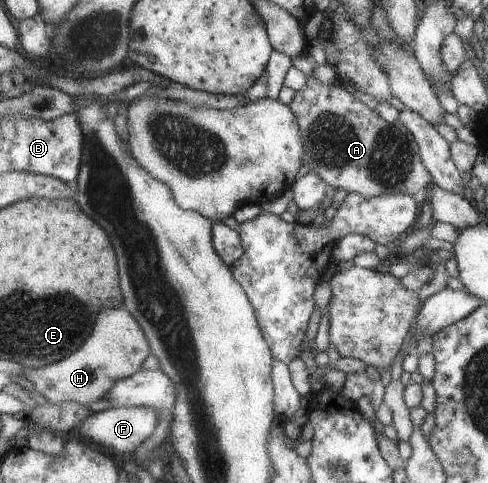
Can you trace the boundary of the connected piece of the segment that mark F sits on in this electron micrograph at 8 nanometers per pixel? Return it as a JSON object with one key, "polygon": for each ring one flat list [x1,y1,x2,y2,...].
{"polygon":[[120,407,92,413,91,417,83,419,80,424,77,423,75,427,71,428,74,428,81,437,85,437,93,443,119,451,119,453,131,453,150,435,153,435,153,431,157,427,157,421,159,421,159,413,154,409,147,409,147,407]]}

